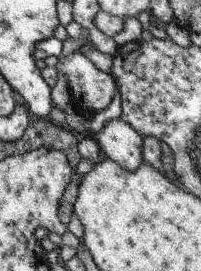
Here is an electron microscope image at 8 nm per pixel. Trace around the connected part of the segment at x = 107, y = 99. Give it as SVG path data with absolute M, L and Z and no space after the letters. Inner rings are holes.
M81 52L59 56L55 67L67 76L71 102L84 114L96 114L111 104L118 86L110 73L99 70Z

